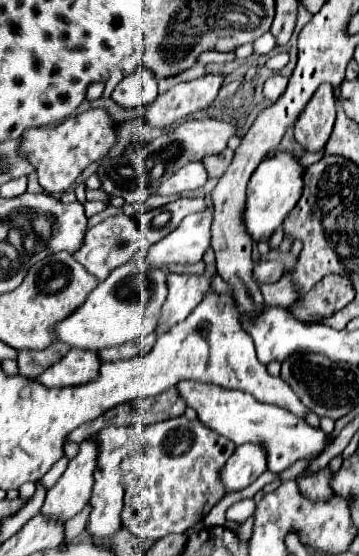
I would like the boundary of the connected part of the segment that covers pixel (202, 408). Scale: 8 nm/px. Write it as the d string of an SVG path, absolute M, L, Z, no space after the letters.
M195 380L179 382L177 390L187 402L187 406L191 406L197 412L197 418L217 434L229 438L237 446L245 442L261 442L267 448L267 456L269 456L267 466L275 474L283 472L285 468L289 468L293 462L301 458L313 458L327 444L327 436L323 430L315 430L307 426L305 420L299 420L293 414L287 414L287 410L279 410L279 406L267 406L255 400L247 392L227 390L215 384L211 386Z

